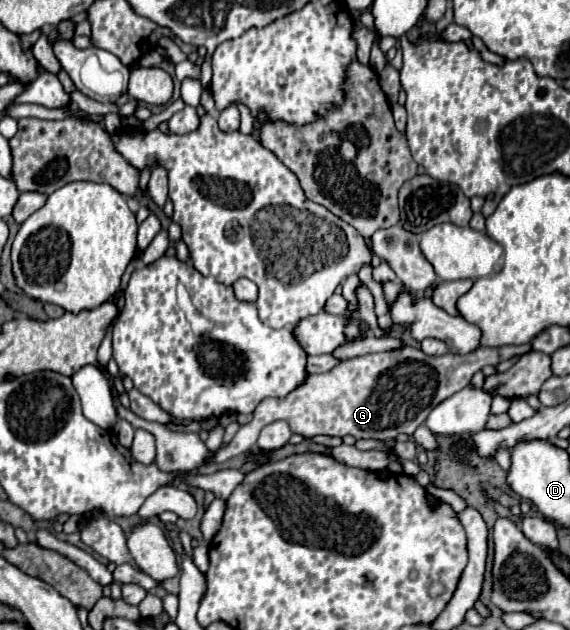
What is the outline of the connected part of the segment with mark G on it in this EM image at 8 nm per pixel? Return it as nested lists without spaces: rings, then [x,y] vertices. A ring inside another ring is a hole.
[[[530,343],[496,349],[478,347],[468,355],[446,353],[442,357],[430,357],[420,349],[400,347],[340,361],[336,367],[332,367],[332,371],[308,375],[308,379],[304,379],[304,383],[286,397],[264,399],[256,407],[254,419],[242,425],[236,437],[228,445],[214,451],[206,463],[224,463],[230,457],[246,453],[256,445],[262,427],[278,419],[288,421],[294,433],[300,433],[308,439],[314,435],[352,435],[356,439],[394,439],[400,433],[412,435],[414,429],[426,421],[428,413],[438,403],[464,389],[476,371],[486,365],[496,365],[504,359],[524,355],[528,351],[532,351]]]

